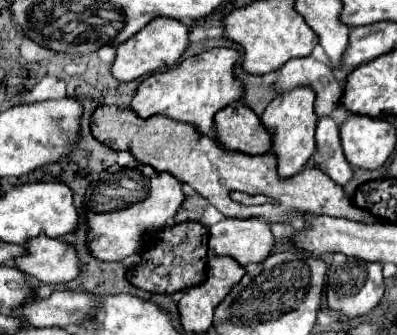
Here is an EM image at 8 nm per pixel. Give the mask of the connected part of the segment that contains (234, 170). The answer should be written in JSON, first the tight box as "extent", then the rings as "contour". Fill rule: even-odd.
{"extent":[92,105,376,229],"contour":[[[102,105],[92,115],[92,135],[110,145],[116,151],[130,151],[138,161],[154,167],[156,171],[168,171],[178,181],[188,183],[194,191],[198,191],[204,199],[208,199],[222,215],[236,219],[262,217],[268,223],[282,223],[294,229],[308,227],[306,215],[330,215],[344,217],[360,223],[376,221],[366,209],[352,205],[352,199],[344,193],[340,185],[336,185],[328,175],[324,175],[316,167],[302,169],[290,179],[278,177],[278,161],[274,153],[264,155],[246,155],[240,151],[230,151],[222,147],[216,137],[200,135],[200,131],[190,123],[178,123],[164,115],[152,115],[150,119],[140,119],[132,109]],[[242,191],[248,195],[266,195],[272,203],[262,207],[248,207],[238,201],[232,201],[230,193]]]}

